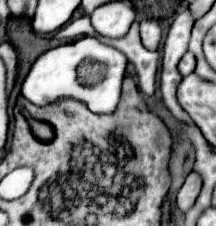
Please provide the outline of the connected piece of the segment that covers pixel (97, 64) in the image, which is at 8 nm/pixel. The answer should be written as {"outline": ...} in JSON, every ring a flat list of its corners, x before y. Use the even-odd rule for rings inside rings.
{"outline":[[81,37,73,43,59,45,45,51,31,67,21,93,33,105,49,105,59,99,77,99,97,115,109,115,117,109,121,97,121,83,125,77,127,57,97,37],[81,85,81,89,77,89]]}

